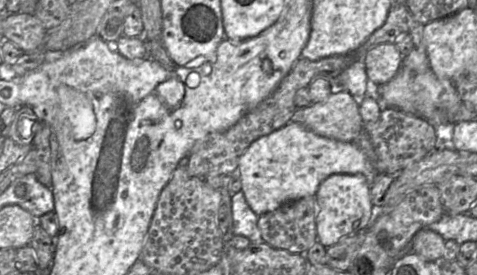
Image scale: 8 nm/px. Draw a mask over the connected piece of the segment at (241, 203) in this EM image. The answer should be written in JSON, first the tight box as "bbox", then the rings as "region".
{"bbox":[231,190,264,243],"region":[[[242,190],[232,194],[231,210],[234,235],[245,236],[252,243],[263,243],[264,241],[258,226],[259,216],[248,205]]]}

